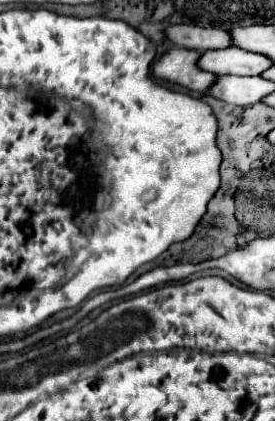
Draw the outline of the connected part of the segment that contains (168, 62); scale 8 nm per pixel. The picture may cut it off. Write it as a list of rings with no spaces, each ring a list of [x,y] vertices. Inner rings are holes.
[[[172,46],[154,62],[152,72],[158,80],[180,84],[180,86],[184,86],[188,90],[196,90],[196,92],[206,92],[214,84],[216,76],[200,70],[196,66],[198,58],[200,58],[200,54],[196,50]]]

